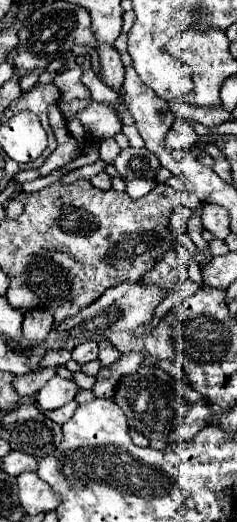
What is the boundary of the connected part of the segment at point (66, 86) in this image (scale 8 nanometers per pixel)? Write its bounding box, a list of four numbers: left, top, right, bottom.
[53,67,91,115]

